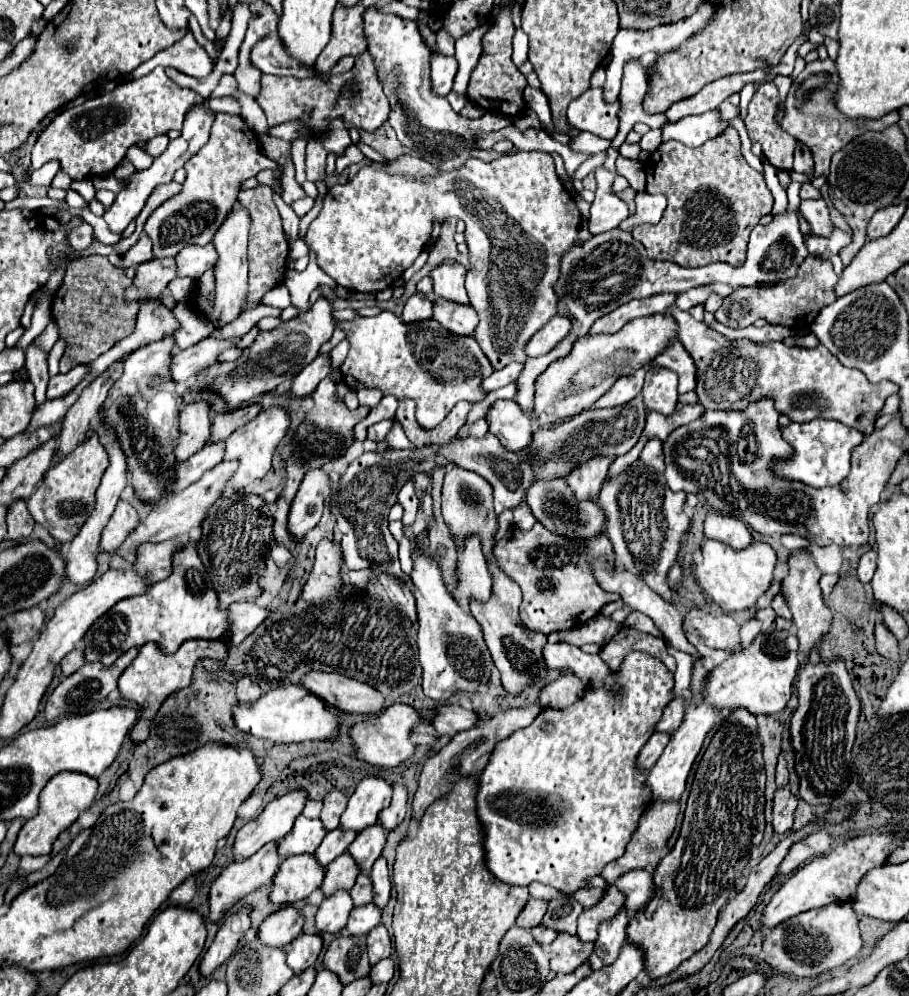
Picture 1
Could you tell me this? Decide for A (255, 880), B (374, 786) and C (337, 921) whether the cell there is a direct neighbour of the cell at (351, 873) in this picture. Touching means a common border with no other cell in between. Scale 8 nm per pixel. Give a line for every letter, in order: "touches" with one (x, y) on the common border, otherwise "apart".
A: apart
B: apart
C: touches (337, 890)

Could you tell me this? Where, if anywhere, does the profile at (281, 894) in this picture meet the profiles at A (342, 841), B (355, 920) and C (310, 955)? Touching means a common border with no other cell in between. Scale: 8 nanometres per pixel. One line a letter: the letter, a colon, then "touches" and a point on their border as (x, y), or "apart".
A: touches (317, 861)
B: apart
C: apart

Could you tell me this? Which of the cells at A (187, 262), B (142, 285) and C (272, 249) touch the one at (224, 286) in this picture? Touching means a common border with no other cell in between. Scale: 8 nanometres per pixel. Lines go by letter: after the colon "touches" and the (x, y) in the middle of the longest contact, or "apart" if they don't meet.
A: touches (216, 254)
B: apart
C: touches (246, 250)

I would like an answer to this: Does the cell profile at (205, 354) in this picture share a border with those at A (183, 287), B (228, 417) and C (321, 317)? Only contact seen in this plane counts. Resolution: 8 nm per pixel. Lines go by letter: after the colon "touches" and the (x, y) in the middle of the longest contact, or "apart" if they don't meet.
A: apart
B: apart
C: touches (205, 371)

